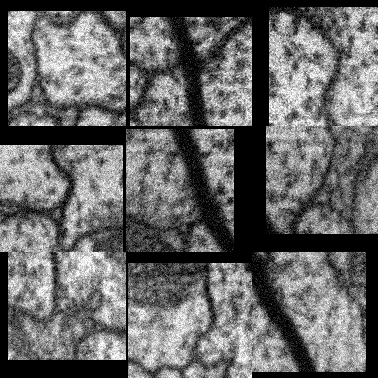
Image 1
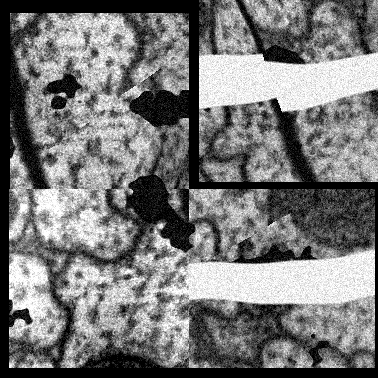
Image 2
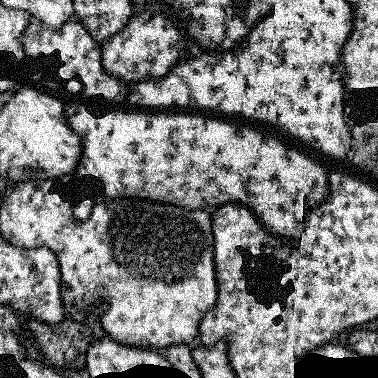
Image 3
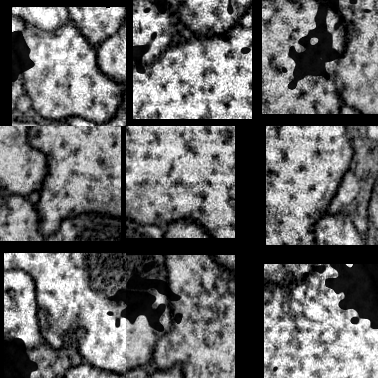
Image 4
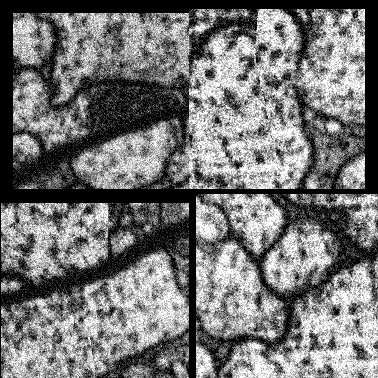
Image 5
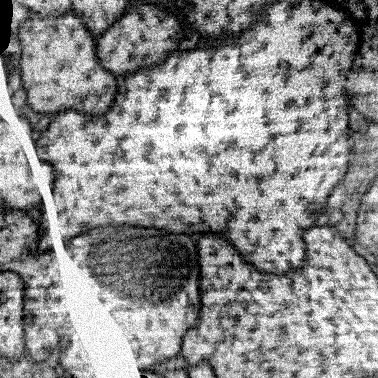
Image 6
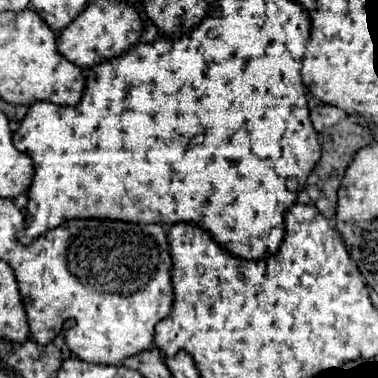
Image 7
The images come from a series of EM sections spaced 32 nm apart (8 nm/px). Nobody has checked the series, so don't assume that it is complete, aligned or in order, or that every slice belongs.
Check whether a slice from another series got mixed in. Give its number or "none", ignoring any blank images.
none

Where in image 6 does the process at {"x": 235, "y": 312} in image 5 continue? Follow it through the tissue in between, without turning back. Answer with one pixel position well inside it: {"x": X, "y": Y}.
{"x": 59, "y": 59}

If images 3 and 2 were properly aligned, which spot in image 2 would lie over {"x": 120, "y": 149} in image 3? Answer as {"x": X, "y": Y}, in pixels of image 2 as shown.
{"x": 107, "y": 314}

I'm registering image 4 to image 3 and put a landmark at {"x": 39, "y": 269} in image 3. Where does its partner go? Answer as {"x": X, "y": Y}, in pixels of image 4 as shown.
{"x": 16, "y": 292}

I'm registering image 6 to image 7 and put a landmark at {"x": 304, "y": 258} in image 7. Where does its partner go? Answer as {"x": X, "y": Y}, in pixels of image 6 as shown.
{"x": 330, "y": 276}

